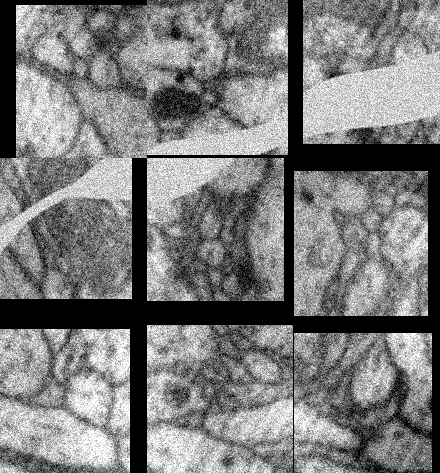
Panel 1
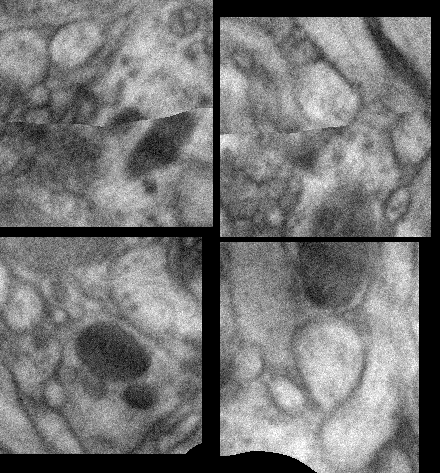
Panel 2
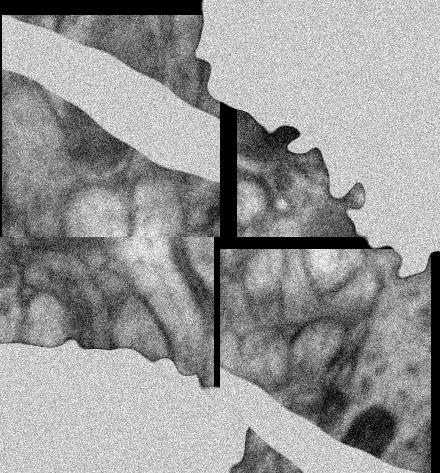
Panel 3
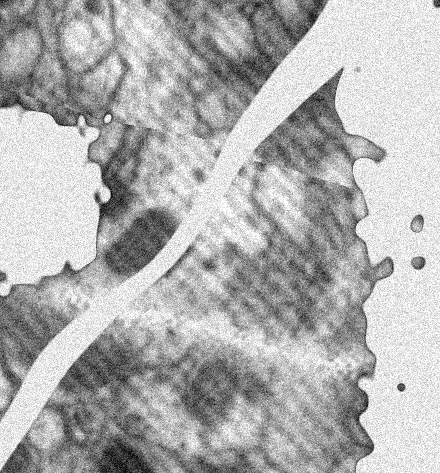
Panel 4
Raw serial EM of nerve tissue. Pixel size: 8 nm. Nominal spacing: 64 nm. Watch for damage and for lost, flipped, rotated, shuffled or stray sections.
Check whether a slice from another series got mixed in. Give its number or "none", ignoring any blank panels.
none

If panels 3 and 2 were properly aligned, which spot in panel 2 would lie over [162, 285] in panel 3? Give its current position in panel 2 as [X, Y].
[352, 49]

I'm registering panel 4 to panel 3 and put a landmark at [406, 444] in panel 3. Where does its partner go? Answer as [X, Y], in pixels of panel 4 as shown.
[204, 262]

